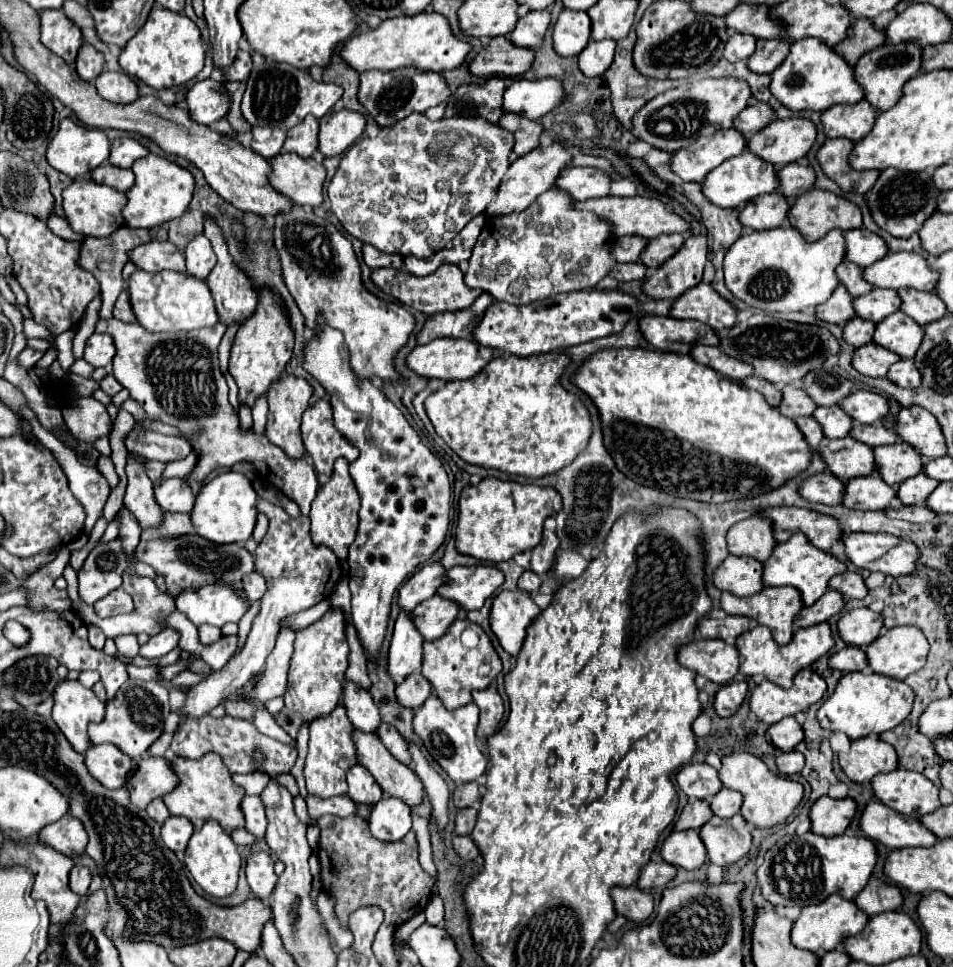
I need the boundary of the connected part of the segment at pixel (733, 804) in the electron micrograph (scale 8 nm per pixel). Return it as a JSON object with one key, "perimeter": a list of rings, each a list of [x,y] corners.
{"perimeter":[[[721,789],[721,791],[709,801],[713,815],[717,815],[717,817],[721,817],[721,819],[729,819],[729,817],[733,817],[735,813],[739,813],[741,803],[743,803],[741,795],[739,795],[737,791],[731,791],[731,789]]]}

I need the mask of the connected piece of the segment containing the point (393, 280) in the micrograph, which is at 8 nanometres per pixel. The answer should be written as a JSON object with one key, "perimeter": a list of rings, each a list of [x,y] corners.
{"perimeter":[[[441,265],[429,277],[415,277],[415,275],[409,275],[403,269],[399,269],[399,271],[393,271],[393,269],[375,269],[371,273],[371,281],[383,293],[387,293],[387,283],[389,283],[389,295],[393,295],[403,305],[407,305],[411,309],[417,309],[417,311],[421,311],[425,315],[433,315],[433,313],[439,313],[439,311],[465,309],[465,307],[469,307],[483,293],[483,291],[477,291],[477,289],[471,289],[471,287],[465,285],[463,273],[461,273],[461,269],[457,265]]]}

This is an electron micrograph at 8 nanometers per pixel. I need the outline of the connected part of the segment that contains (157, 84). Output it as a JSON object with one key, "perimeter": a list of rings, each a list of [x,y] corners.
{"perimeter":[[[155,7],[141,31],[127,43],[119,55],[119,65],[125,73],[141,79],[155,91],[169,89],[191,81],[205,61],[205,47],[197,25],[185,13],[173,13],[163,7]]]}

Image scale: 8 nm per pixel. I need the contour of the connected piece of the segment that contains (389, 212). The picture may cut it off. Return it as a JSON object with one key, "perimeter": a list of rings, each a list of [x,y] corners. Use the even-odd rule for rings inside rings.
{"perimeter":[[[409,115],[401,121],[397,121],[395,125],[391,127],[385,127],[381,129],[381,133],[377,137],[363,137],[359,139],[355,145],[351,145],[343,157],[341,157],[341,163],[327,187],[327,195],[329,195],[329,201],[331,201],[331,211],[335,213],[335,217],[339,219],[339,223],[343,225],[343,229],[363,241],[363,243],[369,243],[373,247],[377,247],[379,251],[383,253],[397,253],[401,257],[407,257],[407,255],[415,255],[415,257],[429,257],[433,255],[435,251],[439,251],[441,247],[445,247],[449,243],[449,239],[453,239],[453,235],[457,235],[473,217],[485,213],[485,207],[495,199],[495,193],[497,193],[497,187],[501,183],[501,177],[503,173],[507,171],[509,167],[509,155],[511,155],[511,149],[513,149],[513,135],[509,135],[507,131],[501,131],[501,127],[485,121],[485,119],[473,119],[473,117],[451,117],[442,118],[437,121],[431,121],[425,115]],[[449,135],[455,135],[455,143],[449,143],[449,147],[443,149],[443,141],[449,137]]]}

